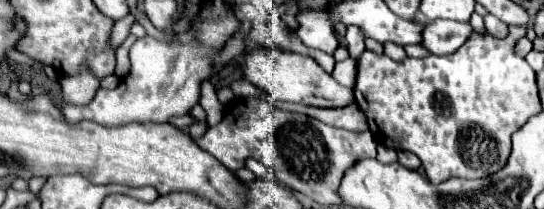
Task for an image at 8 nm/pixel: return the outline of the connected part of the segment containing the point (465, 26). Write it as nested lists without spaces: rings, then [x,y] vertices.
[[[434,21],[426,25],[422,45],[434,55],[448,55],[462,47],[470,35],[472,35],[470,23]]]

